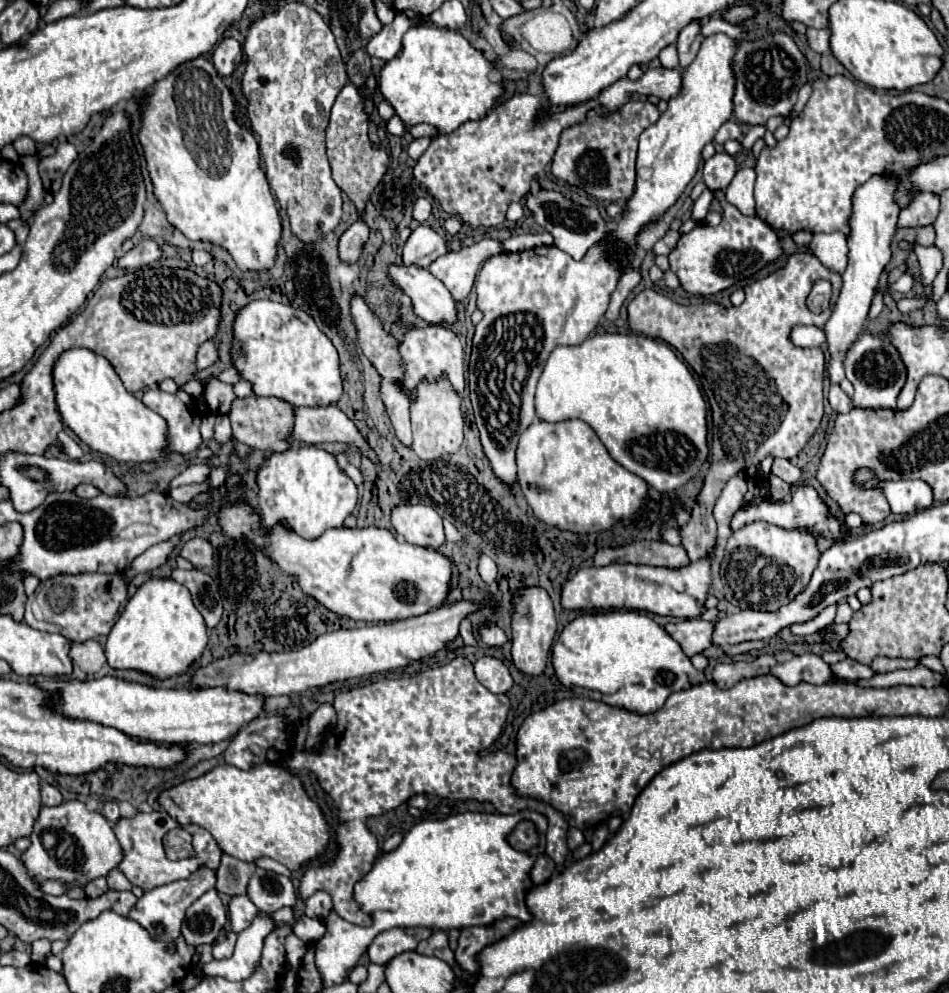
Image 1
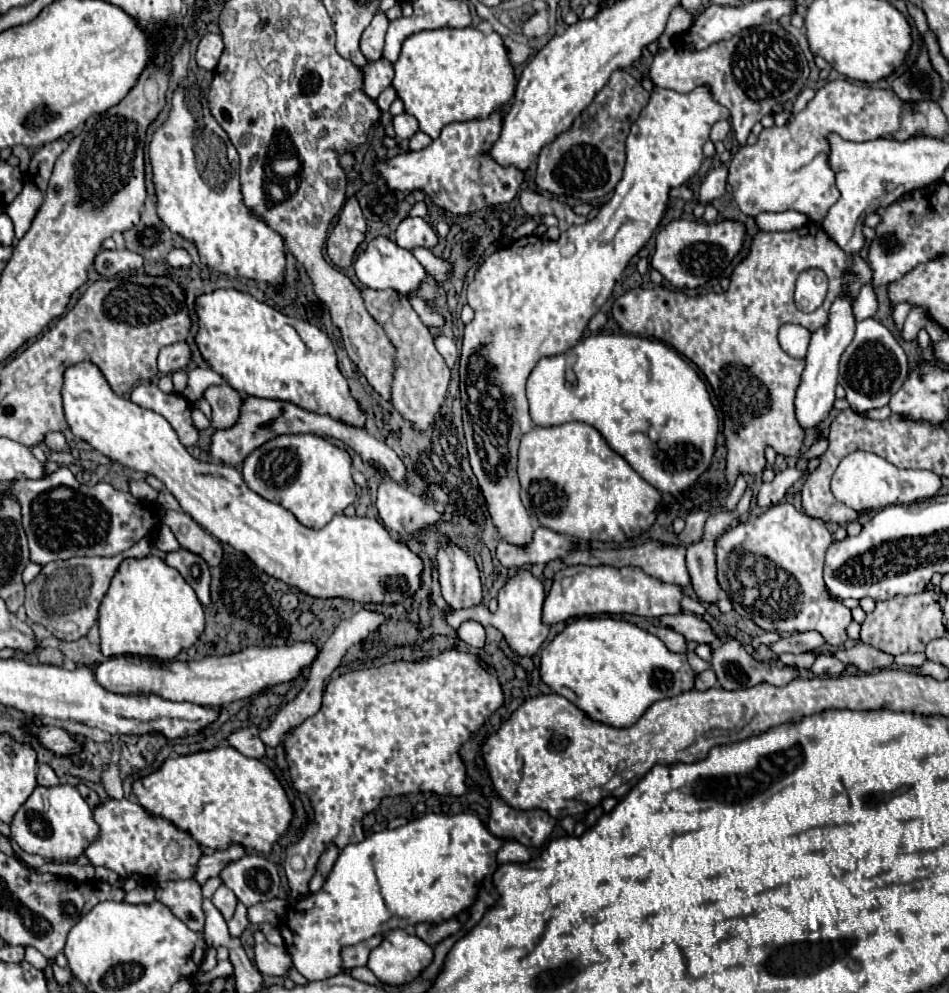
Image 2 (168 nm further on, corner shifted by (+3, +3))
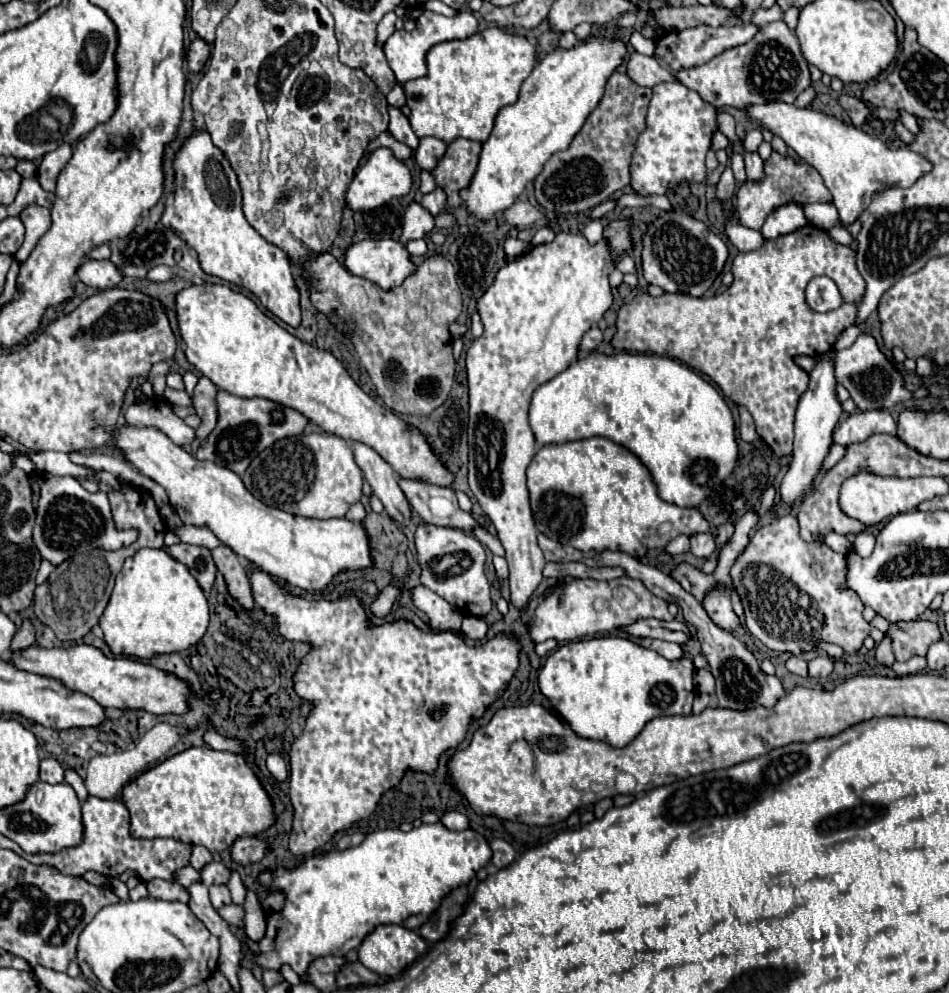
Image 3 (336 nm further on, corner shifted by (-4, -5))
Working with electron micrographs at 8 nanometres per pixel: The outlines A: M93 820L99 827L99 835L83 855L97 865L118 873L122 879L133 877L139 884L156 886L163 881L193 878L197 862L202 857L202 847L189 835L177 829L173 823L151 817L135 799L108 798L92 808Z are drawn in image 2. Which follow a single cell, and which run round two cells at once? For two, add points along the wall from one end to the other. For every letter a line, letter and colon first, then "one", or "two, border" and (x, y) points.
A: one

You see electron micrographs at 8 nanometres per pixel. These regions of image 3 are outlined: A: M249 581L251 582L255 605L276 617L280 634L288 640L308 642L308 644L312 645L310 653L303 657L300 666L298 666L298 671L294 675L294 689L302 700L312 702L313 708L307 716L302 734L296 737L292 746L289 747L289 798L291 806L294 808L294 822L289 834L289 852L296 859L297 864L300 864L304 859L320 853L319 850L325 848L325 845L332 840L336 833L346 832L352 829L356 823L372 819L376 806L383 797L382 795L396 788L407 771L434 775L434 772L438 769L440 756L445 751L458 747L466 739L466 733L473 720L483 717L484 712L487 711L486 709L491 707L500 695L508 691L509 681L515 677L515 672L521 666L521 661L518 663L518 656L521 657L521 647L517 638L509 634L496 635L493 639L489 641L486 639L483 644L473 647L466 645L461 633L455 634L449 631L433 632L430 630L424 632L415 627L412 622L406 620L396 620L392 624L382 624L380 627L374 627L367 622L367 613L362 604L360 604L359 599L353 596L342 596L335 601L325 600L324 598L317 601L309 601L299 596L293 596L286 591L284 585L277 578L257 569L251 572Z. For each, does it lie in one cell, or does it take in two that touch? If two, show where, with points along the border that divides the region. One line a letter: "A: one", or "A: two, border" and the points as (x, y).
A: one

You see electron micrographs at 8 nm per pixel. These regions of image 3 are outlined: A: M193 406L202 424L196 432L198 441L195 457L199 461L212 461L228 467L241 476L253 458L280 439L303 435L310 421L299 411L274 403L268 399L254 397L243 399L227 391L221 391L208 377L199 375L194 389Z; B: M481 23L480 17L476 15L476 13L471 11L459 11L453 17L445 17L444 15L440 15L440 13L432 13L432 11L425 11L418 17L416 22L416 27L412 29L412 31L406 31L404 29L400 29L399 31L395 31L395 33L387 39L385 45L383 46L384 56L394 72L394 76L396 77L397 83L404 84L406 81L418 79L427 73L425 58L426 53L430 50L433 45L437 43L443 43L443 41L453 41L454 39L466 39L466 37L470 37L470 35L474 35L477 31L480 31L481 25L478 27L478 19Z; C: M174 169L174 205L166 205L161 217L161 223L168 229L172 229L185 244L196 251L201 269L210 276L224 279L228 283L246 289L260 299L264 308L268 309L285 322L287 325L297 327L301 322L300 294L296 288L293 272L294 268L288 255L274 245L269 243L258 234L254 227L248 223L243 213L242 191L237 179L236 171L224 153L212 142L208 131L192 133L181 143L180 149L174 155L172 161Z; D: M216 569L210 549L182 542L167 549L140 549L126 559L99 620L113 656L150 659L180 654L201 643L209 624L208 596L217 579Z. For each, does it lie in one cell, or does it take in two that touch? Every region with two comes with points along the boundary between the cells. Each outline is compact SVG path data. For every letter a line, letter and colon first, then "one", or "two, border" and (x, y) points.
A: two, border (219, 390), (215, 397), (218, 414), (217, 422), (213, 429), (203, 439), (198, 441)
B: one
C: one
D: two, border (166, 549), (171, 556), (188, 569), (201, 588), (201, 591), (207, 597)

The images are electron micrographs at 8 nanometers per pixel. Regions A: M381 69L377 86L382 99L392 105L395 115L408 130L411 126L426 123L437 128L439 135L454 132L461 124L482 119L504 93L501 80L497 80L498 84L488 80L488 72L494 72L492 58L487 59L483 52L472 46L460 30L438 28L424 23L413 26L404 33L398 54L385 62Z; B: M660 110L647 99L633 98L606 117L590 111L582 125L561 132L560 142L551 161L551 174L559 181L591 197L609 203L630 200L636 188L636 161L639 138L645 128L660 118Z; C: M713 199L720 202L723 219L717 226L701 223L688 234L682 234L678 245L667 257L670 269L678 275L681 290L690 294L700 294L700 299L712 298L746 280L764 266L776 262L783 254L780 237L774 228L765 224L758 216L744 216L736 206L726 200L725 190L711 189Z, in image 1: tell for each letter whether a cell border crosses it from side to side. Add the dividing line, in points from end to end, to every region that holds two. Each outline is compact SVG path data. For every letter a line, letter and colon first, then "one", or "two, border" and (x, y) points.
A: one
B: one
C: one

